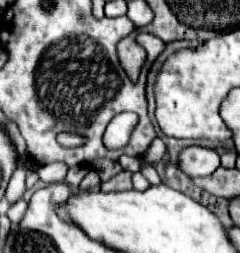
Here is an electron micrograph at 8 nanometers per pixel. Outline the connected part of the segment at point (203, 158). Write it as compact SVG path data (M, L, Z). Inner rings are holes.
M199 145L185 147L179 153L179 159L177 159L177 167L187 177L205 177L205 175L211 175L220 165L220 156L217 155L215 149L199 147Z

